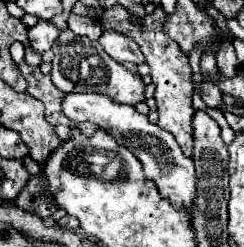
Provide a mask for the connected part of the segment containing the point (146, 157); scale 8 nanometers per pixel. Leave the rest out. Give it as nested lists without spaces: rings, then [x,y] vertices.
[[[69,93],[63,99],[63,113],[73,121],[91,121],[105,129],[119,145],[129,147],[131,153],[143,163],[143,171],[147,177],[151,177],[161,195],[171,199],[171,205],[177,205],[177,209],[185,209],[191,215],[191,209],[195,205],[195,167],[193,161],[187,159],[177,145],[175,137],[151,123],[145,115],[141,115],[133,105],[117,103],[105,95],[99,93]]]

